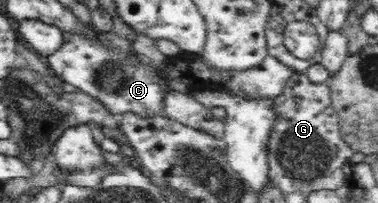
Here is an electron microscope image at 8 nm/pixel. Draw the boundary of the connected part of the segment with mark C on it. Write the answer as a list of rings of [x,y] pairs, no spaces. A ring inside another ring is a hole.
[[[96,30],[96,37],[92,41],[88,41],[81,35],[71,35],[70,39],[64,42],[58,51],[47,56],[47,59],[50,69],[54,71],[55,77],[60,82],[72,84],[100,102],[104,102],[104,107],[112,114],[132,111],[136,114],[151,116],[162,113],[164,90],[168,87],[166,79],[159,77],[158,71],[152,65],[144,64],[138,56],[133,57],[133,55],[132,43],[122,39],[113,31],[101,33]]]

